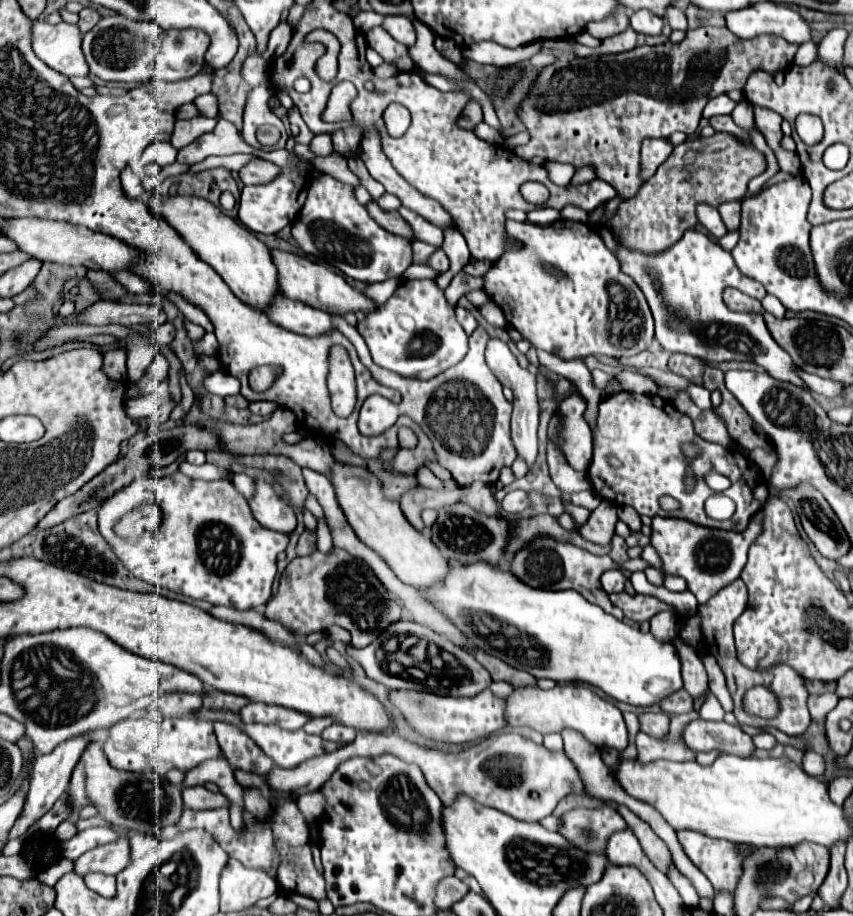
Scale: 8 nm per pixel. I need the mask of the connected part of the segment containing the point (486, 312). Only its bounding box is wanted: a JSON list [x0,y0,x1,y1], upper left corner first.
[480,301,508,327]

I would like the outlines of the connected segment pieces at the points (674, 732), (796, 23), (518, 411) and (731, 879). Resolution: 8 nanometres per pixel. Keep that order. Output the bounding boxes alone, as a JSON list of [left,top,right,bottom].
[[636,711,699,765],[726,1,812,45],[486,339,538,465],[676,831,754,895]]

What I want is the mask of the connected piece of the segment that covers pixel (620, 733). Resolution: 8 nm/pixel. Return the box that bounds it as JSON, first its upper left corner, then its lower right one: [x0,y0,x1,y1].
[506,685,628,751]

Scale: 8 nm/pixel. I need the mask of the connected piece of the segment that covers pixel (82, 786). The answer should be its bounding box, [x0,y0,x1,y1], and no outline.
[66,739,184,837]

